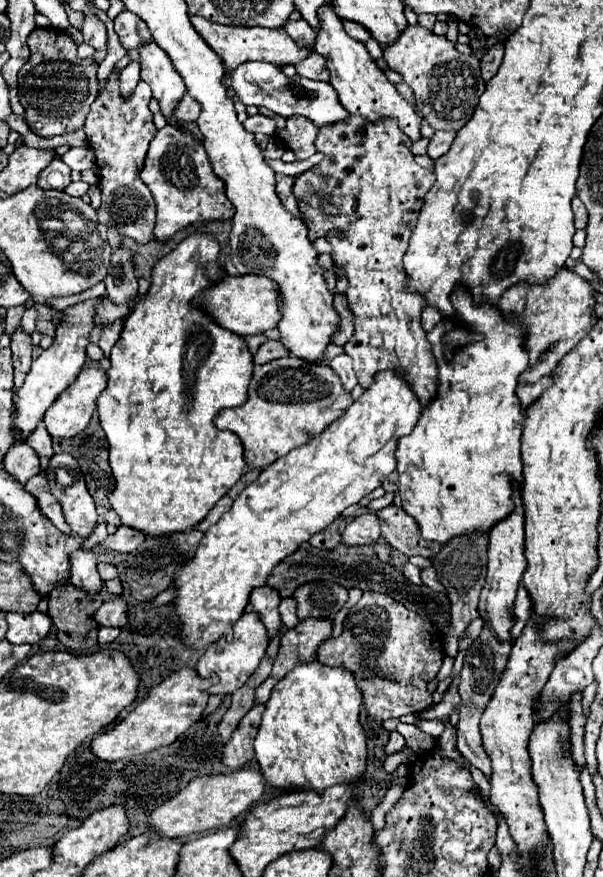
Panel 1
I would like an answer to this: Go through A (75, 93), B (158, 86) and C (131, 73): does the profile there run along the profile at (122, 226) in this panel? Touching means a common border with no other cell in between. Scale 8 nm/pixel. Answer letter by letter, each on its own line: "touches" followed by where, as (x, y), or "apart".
A: touches (90, 108)
B: touches (148, 87)
C: touches (120, 86)

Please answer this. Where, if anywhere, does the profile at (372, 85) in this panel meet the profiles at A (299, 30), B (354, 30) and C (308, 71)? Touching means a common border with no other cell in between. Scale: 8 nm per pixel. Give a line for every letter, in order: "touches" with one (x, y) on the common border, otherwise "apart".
A: touches (314, 38)
B: touches (349, 35)
C: touches (326, 62)

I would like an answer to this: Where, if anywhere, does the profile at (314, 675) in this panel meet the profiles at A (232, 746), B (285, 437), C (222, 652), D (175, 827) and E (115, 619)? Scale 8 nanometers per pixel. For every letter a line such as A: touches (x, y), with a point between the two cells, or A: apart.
A: touches (257, 733)
B: apart
C: apart
D: touches (262, 773)
E: apart

